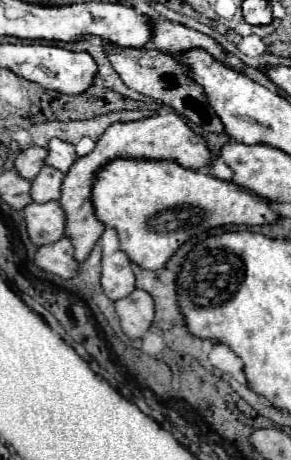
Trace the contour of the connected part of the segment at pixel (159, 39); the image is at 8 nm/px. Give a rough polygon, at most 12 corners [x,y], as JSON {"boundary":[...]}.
{"boundary":[[159,19],[151,47],[171,55],[205,49],[225,63],[213,37]]}

